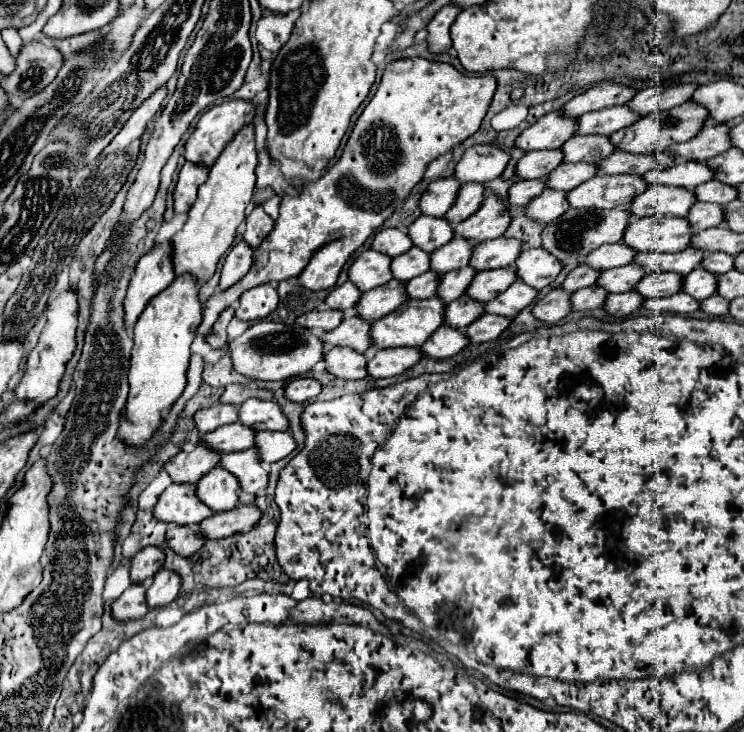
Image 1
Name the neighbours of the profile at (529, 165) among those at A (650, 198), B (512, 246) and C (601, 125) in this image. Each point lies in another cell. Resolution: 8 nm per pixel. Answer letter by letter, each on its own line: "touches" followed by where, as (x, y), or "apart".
A: apart
B: apart
C: apart

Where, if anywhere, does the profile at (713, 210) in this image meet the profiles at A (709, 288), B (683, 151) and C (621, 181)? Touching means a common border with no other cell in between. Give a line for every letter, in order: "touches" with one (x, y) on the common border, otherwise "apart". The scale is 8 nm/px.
A: apart
B: apart
C: apart

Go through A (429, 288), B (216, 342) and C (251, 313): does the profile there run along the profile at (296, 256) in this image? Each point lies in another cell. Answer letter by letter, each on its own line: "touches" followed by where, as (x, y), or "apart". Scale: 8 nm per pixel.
A: apart
B: touches (216, 319)
C: touches (250, 289)

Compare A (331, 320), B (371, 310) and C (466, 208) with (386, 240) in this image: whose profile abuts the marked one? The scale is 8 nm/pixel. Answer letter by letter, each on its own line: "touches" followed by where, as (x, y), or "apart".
A: apart
B: apart
C: apart

